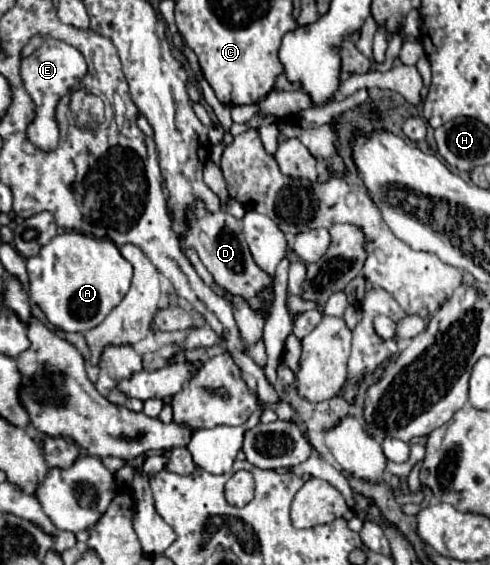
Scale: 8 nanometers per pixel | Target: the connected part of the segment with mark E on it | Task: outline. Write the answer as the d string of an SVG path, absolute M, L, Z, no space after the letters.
M44 38L42 46L28 58L22 60L22 68L20 68L20 76L24 80L24 88L30 94L30 98L34 100L34 118L28 124L28 140L42 152L50 152L58 146L58 122L56 122L56 104L62 96L66 96L70 92L72 86L80 84L82 78L88 74L88 66L86 60L82 58L82 54L62 42L62 40L54 40L54 38Z

